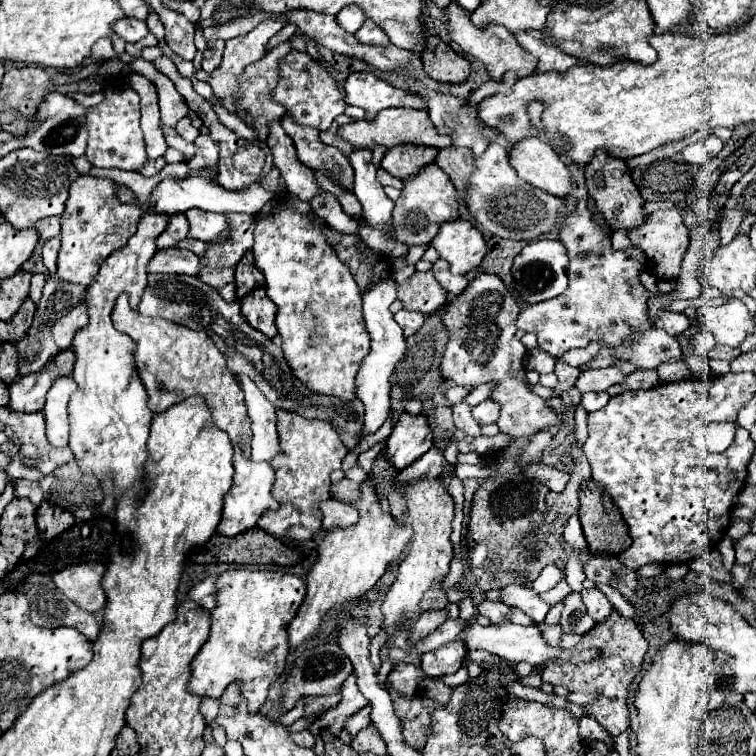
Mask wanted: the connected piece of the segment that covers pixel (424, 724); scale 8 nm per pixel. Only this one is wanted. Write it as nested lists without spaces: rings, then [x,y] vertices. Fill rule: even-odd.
[[[389,690],[393,704],[395,704],[395,714],[401,718],[403,724],[403,734],[409,746],[413,746],[415,750],[423,750],[423,744],[427,740],[427,732],[429,732],[429,712],[431,708],[435,708],[435,702],[423,696],[415,696],[415,698],[403,698],[399,696],[395,690]]]

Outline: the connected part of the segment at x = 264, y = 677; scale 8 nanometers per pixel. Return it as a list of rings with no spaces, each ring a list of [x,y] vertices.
[[[227,570],[217,580],[219,596],[211,612],[211,634],[193,660],[191,692],[219,698],[227,684],[241,680],[249,712],[257,712],[269,686],[283,674],[287,662],[287,624],[295,618],[307,594],[307,584],[295,574],[271,570]]]

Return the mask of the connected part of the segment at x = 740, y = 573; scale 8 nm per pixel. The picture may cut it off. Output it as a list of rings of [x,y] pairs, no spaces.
[[[733,564],[731,576],[733,576],[731,586],[735,586],[735,588],[743,586],[743,584],[749,580],[749,566],[737,566],[737,564]]]

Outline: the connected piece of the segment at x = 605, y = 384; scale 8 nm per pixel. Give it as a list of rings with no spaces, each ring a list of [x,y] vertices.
[[[609,366],[603,370],[587,370],[583,372],[575,386],[579,388],[581,394],[585,392],[599,392],[599,390],[607,390],[613,384],[621,384],[625,380],[625,374],[617,368],[617,366]]]

